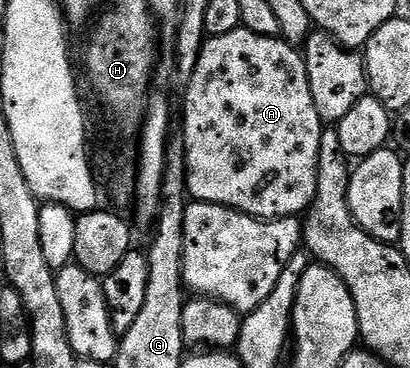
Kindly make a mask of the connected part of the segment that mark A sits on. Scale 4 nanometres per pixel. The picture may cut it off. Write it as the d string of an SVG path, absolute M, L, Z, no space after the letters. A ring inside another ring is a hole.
M242 27L229 31L229 35L208 37L203 43L201 59L197 59L197 71L193 71L193 79L187 92L182 94L181 101L183 101L181 140L183 150L187 152L187 192L194 200L204 201L210 205L224 205L227 209L235 209L250 217L258 217L261 221L277 221L284 217L298 218L306 214L311 204L315 202L315 192L319 186L319 152L325 124L318 117L314 107L304 54L296 46L287 44L280 36L257 35Z

